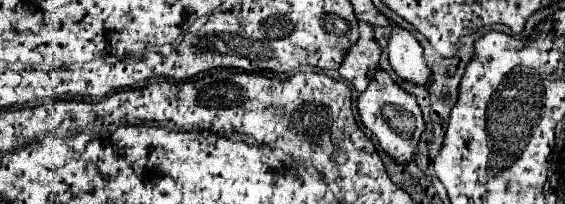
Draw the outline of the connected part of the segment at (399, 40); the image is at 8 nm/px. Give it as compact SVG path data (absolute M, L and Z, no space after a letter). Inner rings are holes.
M392 24L392 36L388 44L388 56L392 70L406 82L414 86L428 86L432 80L432 72L426 66L422 46L408 32Z

